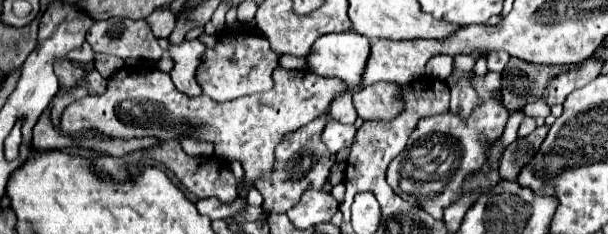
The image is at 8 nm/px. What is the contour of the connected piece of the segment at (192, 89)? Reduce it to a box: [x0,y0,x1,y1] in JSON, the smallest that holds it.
[169,39,207,96]

